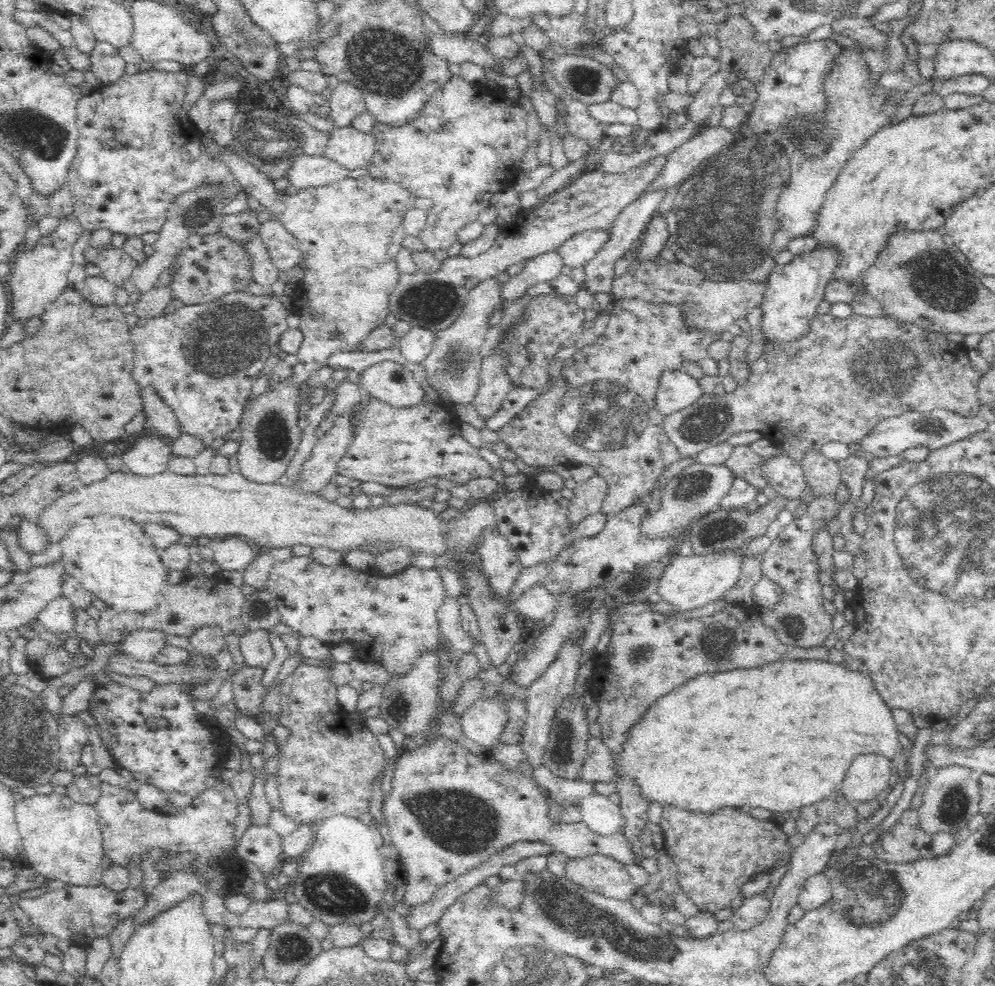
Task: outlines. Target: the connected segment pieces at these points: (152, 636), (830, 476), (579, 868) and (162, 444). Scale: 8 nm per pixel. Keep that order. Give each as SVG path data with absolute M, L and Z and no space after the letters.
M158 628L130 632L123 641L121 651L142 660L154 660L154 656L167 646L168 633Z
M807 447L801 456L805 480L814 494L836 492L841 480L841 468L837 460L824 456L819 450Z
M586 855L565 859L567 880L582 885L590 892L623 899L633 894L634 884L624 863L606 855Z
M146 430L123 439L120 453L129 471L149 475L167 469L171 442L164 435Z

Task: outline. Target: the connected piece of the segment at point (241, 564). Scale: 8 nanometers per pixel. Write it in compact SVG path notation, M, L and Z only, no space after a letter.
M238 537L215 538L209 542L222 572L243 571L258 555L258 548Z

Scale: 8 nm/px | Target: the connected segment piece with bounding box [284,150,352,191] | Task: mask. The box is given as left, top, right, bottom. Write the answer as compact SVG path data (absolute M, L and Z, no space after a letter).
M297 150L292 152L292 166L284 174L288 188L298 188L300 191L304 188L322 187L349 178L352 174L350 168L344 168L322 156L309 156Z

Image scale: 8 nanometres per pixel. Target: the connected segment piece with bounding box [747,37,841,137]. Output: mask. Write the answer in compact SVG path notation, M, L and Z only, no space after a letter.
M811 37L803 43L784 46L782 52L772 59L766 78L756 86L759 96L753 102L754 109L750 113L750 130L747 132L747 137L774 132L780 126L786 126L788 122L794 124L794 118L800 112L803 114L820 112L824 98L821 96L819 84L825 70L840 49L841 47L833 40L818 40Z

